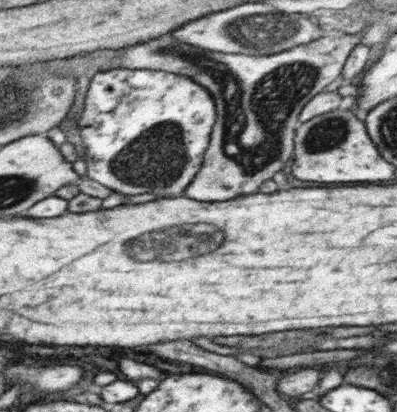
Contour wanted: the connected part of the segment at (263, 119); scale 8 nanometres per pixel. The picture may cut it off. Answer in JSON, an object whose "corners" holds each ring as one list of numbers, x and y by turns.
{"corners":[[366,26,361,30,361,32,355,34,346,34,340,37,323,37,319,36,317,39,311,40,309,43,305,43,302,46,294,46,292,50,286,50,286,52,274,53,271,55,245,55,245,54,226,54,220,52,212,52,210,50,204,50,202,48,198,48,196,46,192,46,191,44,184,44,184,42,178,42,178,40,174,40,174,38,170,38,168,34,166,36,160,36,160,38,156,38,156,40,150,40,150,42,142,43,134,43,132,44,132,48,119,49,118,53,113,56,114,64,120,64,120,68,128,68,132,70,162,70,167,73,179,74,185,77,190,77,194,79,194,82,201,84,206,87,210,94,213,95,214,104,216,105,217,119,214,123,211,135,210,135,210,143,208,144,208,148,206,149,202,168,198,171,198,174,194,177,194,180,185,188,184,196,186,198,192,198,192,200,200,200,200,202,222,202,222,200,230,200,230,198,236,198,236,196,246,196,246,194,254,194,254,192,258,192,258,188,261,188,263,185,262,182,266,182,266,180,270,180,278,170,282,170,284,168,284,164,292,158,292,154,294,154,294,132,296,132,296,128,298,128,301,123,299,122,300,111,306,106,306,103,317,94,320,94,324,91,328,84,332,84,338,75,343,71,343,66,345,65,346,59,348,55,354,50,354,47,360,42,361,36,364,36,364,30,366,30]]}

